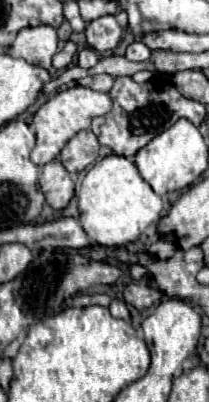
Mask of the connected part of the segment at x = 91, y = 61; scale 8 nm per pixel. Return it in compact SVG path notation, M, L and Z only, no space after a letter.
M82 48L78 52L78 66L80 68L92 68L98 62L98 54L92 48Z

